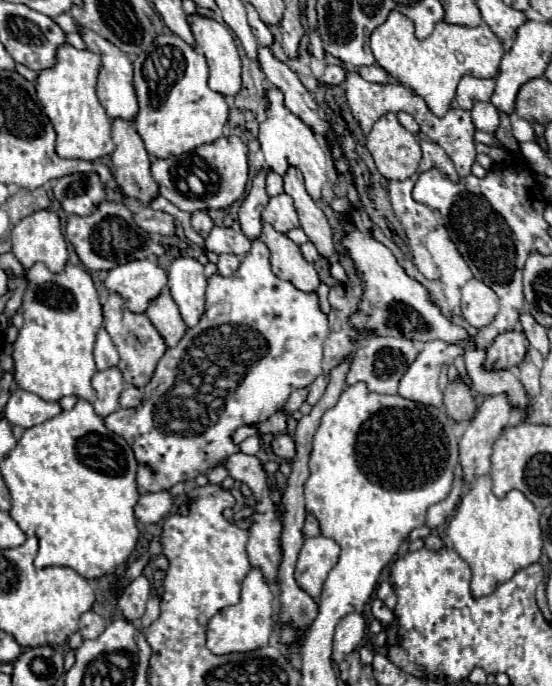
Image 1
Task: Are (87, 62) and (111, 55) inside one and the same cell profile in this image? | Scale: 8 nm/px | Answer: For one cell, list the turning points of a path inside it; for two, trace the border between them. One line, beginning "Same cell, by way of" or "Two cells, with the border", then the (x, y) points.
Two cells, with the border (87, 50), (97, 53), (102, 58), (102, 68), (97, 82), (97, 96), (108, 117), (113, 120)

